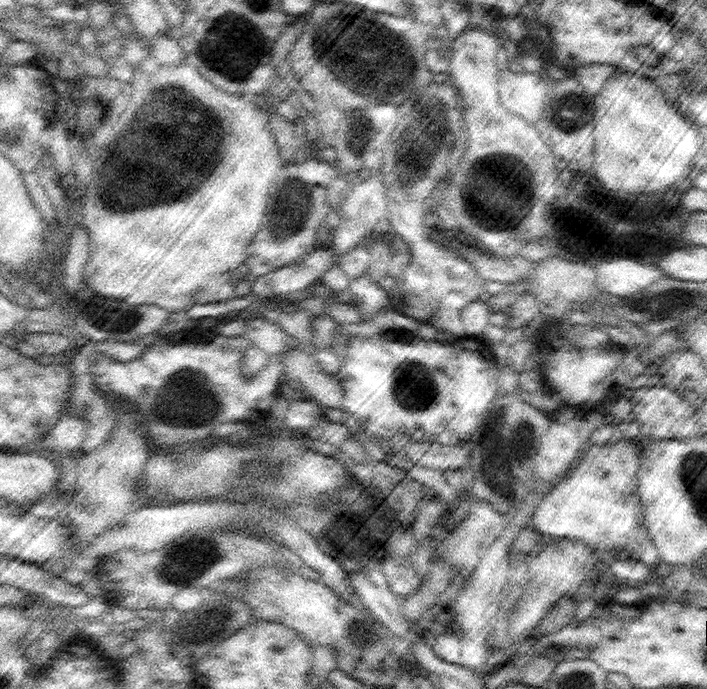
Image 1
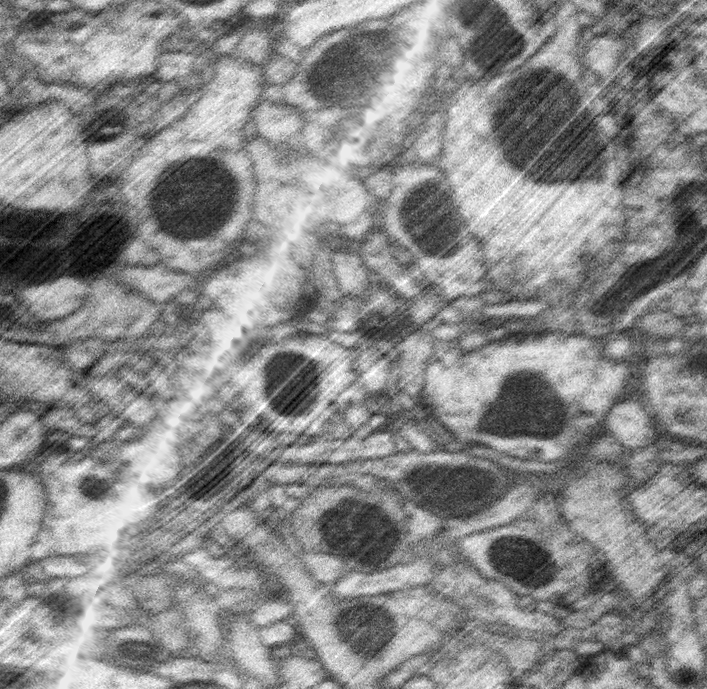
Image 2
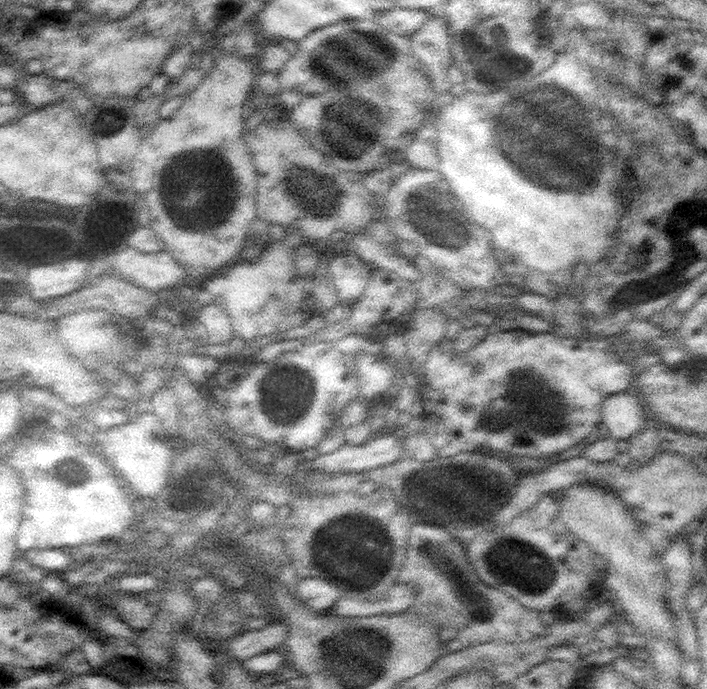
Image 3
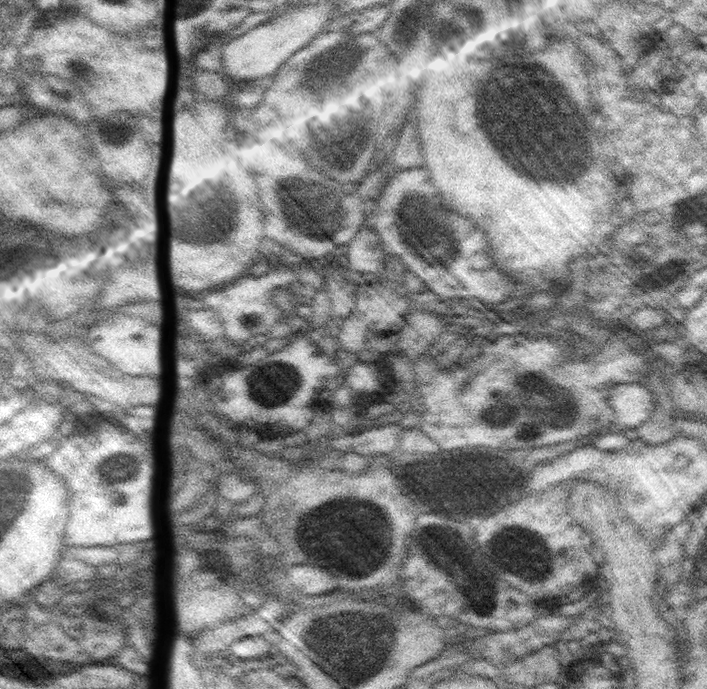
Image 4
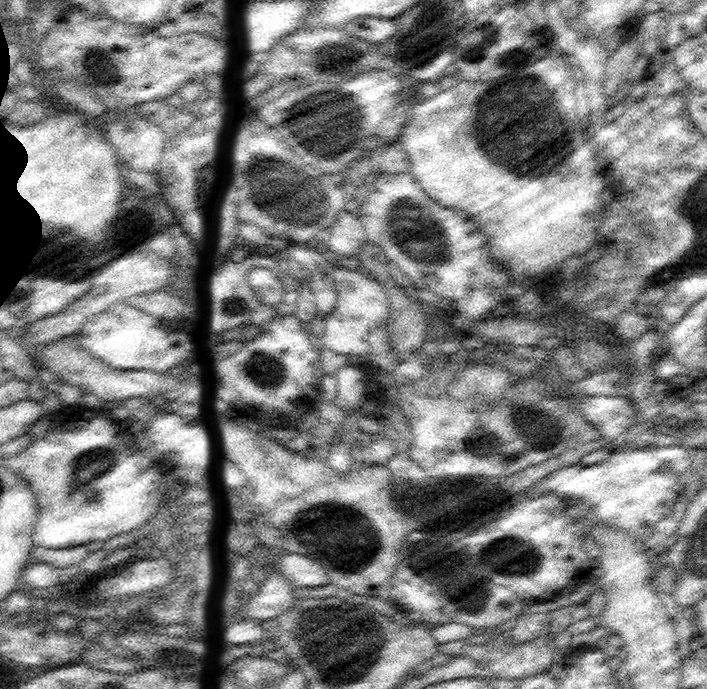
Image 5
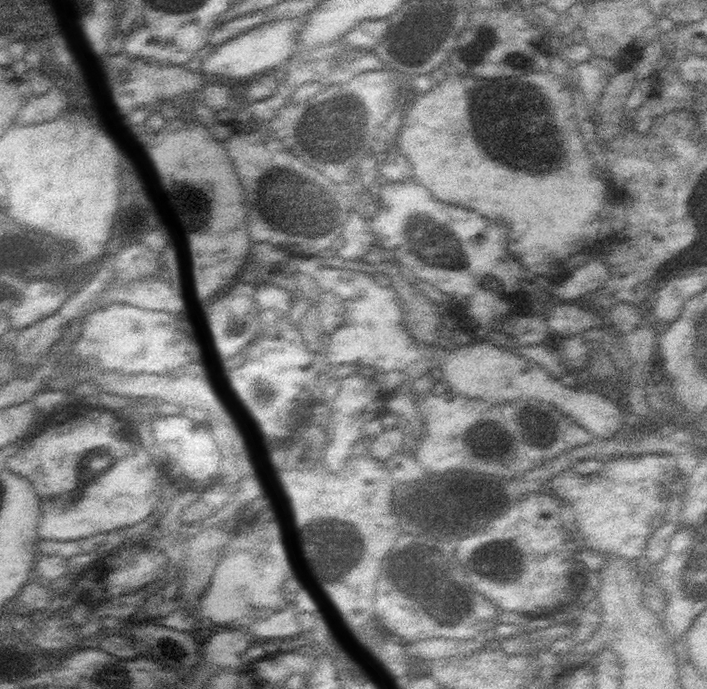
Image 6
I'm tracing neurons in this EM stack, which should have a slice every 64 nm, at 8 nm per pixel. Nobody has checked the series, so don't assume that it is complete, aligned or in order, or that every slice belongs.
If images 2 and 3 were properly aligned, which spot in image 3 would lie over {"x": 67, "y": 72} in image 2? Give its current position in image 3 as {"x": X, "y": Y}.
{"x": 74, "y": 69}

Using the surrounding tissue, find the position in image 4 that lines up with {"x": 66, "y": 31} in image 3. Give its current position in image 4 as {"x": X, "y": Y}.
{"x": 70, "y": 26}

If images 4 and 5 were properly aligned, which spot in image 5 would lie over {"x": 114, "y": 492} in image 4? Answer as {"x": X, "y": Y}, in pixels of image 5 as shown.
{"x": 90, "y": 489}

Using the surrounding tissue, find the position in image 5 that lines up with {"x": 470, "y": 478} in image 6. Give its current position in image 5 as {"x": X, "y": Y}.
{"x": 476, "y": 484}

